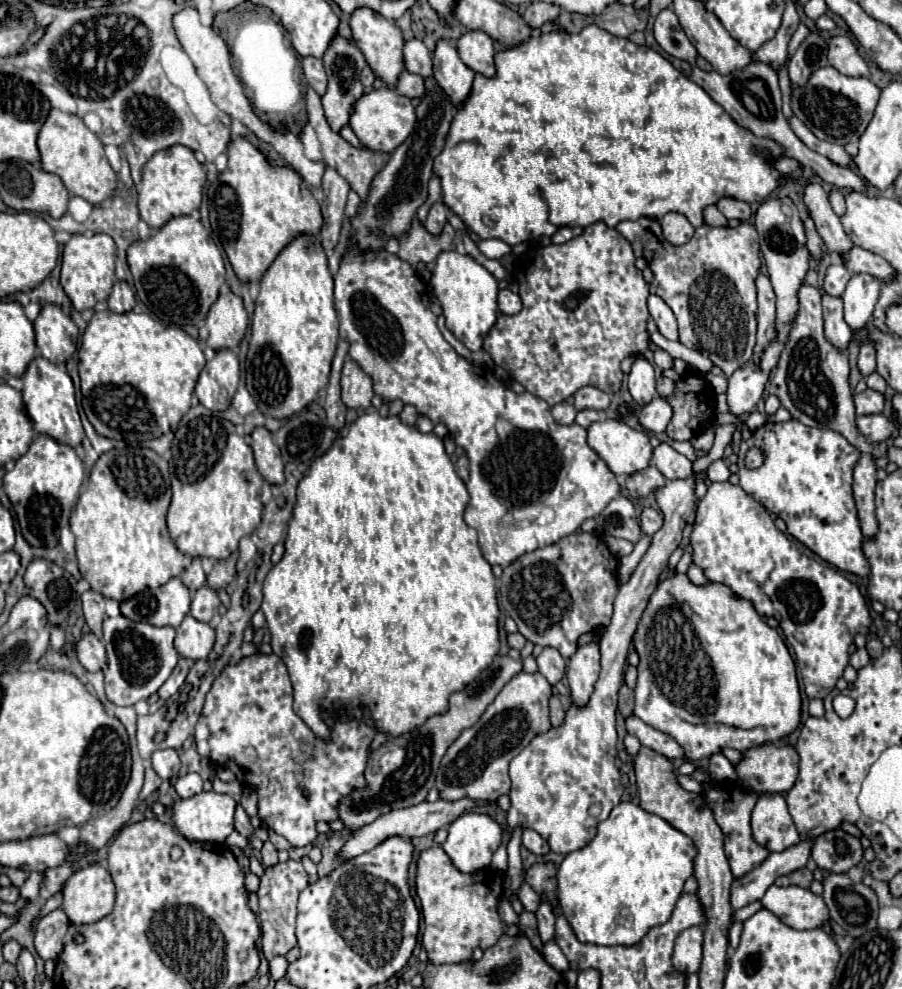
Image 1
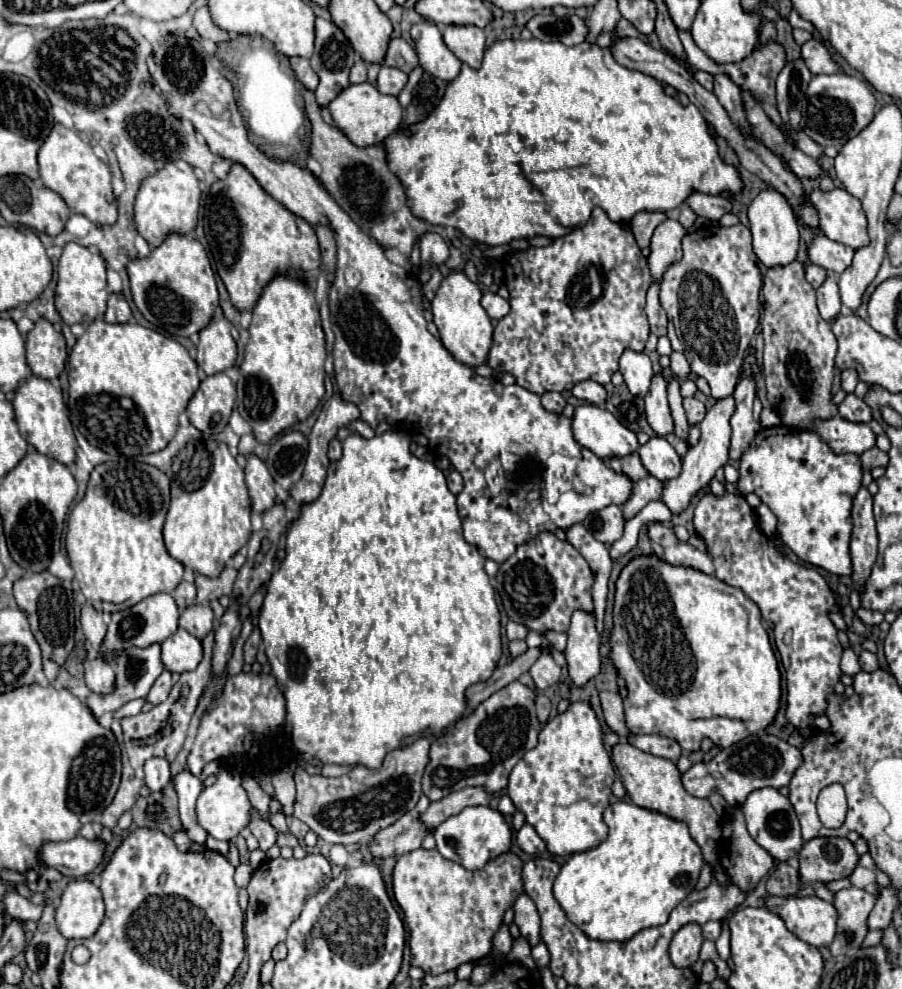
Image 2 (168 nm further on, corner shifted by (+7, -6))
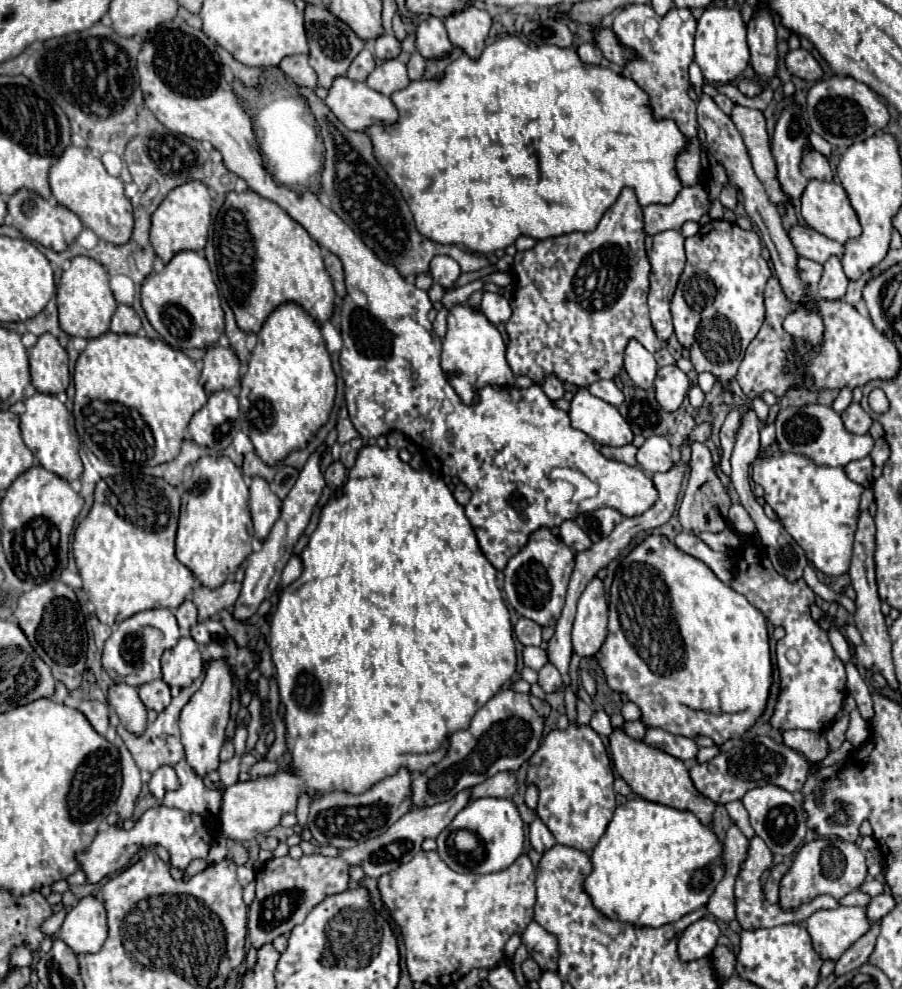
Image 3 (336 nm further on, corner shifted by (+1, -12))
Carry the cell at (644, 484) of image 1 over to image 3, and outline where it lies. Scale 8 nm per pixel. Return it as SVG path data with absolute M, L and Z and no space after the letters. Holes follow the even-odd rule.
M625 444L623 448L611 448L611 446L599 446L599 452L611 460L619 460L619 462L625 462L629 466L637 466L637 460L635 460L635 452L637 448L633 444Z

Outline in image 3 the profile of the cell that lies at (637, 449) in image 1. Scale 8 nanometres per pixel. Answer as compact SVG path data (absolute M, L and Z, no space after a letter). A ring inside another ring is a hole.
M579 388L569 408L571 426L585 432L597 444L623 446L633 440L633 432L615 406L593 396L587 388Z

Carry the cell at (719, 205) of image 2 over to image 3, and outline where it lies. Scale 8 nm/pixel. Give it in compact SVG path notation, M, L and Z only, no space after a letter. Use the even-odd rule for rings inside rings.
M697 184L691 188L681 188L679 196L671 204L649 204L643 208L645 232L655 236L663 230L679 230L687 220L699 220L709 212L707 186Z

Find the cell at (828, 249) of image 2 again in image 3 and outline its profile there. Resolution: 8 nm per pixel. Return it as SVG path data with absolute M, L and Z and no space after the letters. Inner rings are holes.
M795 224L795 226L789 228L787 234L791 238L793 248L803 258L809 258L809 260L815 260L815 262L823 264L833 254L835 256L843 256L843 244L839 244L835 240L829 240L827 236L815 232L809 226Z

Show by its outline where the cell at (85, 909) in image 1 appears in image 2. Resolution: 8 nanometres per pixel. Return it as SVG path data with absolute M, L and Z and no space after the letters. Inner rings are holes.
M85 878L71 880L55 910L57 928L65 938L89 938L97 932L105 916L101 890Z

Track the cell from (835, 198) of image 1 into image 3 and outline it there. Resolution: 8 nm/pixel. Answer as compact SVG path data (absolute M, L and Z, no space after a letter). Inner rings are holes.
M809 144L803 148L803 160L801 160L801 172L805 178L817 178L817 180L833 180L831 162L827 156L811 148Z

